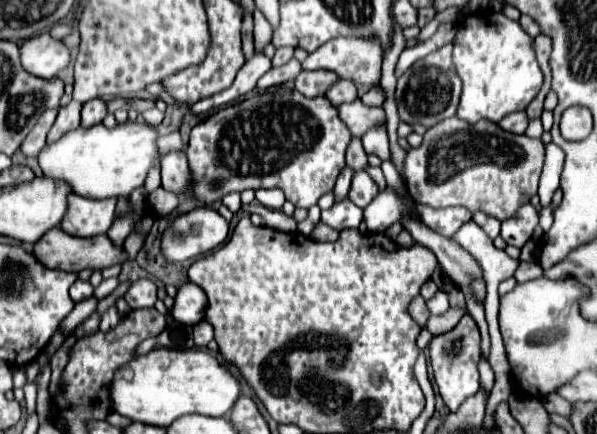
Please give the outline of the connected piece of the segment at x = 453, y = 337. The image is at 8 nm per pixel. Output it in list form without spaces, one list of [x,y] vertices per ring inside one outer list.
[[[470,315],[462,317],[462,321],[442,333],[432,337],[430,345],[430,363],[434,369],[434,379],[438,385],[438,391],[446,403],[446,407],[450,411],[456,411],[456,407],[460,407],[460,403],[472,395],[478,393],[480,389],[480,373],[478,373],[478,363],[480,363],[480,333],[478,333],[478,325],[474,325],[474,319]]]

